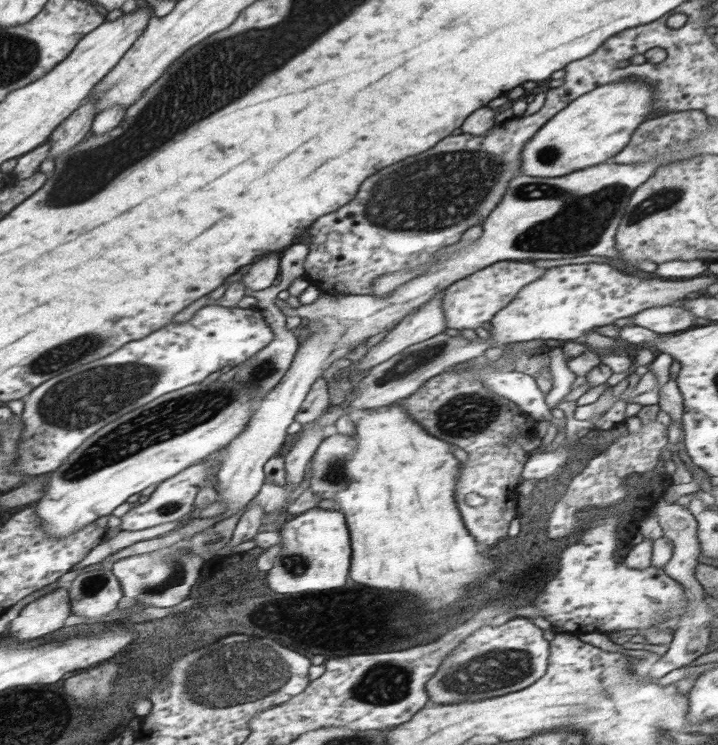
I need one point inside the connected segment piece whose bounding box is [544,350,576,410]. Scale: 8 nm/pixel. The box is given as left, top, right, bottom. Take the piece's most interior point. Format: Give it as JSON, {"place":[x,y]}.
{"place":[562,378]}

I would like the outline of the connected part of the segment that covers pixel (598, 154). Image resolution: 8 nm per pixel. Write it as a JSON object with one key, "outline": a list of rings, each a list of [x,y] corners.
{"outline":[[[624,79],[621,83],[605,84],[586,92],[569,103],[569,106],[559,111],[548,120],[544,126],[529,139],[521,149],[521,173],[525,176],[563,176],[603,163],[619,154],[631,142],[632,135],[638,126],[651,114],[653,102],[656,102],[655,88],[645,84],[643,80]]]}

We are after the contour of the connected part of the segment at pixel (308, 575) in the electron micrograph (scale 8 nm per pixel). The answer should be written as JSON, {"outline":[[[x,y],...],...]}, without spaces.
{"outline":[[[318,507],[286,517],[277,531],[281,538],[279,556],[267,571],[267,584],[277,594],[317,592],[345,584],[351,568],[351,533],[344,513]]]}

